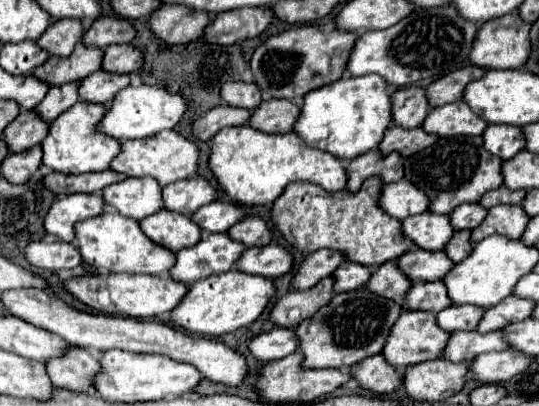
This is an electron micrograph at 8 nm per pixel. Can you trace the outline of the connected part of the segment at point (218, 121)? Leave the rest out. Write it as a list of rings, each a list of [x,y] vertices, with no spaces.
[[[214,107],[206,115],[198,117],[192,125],[192,135],[198,141],[208,141],[212,139],[222,127],[232,127],[232,125],[244,125],[250,119],[248,109],[238,109],[238,107]]]

